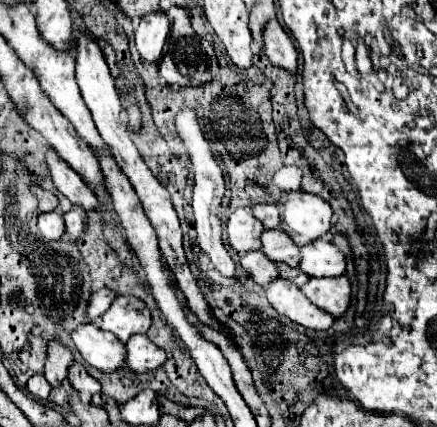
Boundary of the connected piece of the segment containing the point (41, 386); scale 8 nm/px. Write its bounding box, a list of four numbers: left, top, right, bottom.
[27,375,51,401]

